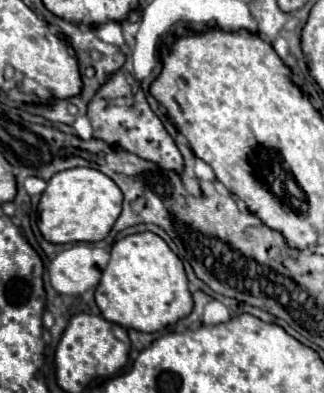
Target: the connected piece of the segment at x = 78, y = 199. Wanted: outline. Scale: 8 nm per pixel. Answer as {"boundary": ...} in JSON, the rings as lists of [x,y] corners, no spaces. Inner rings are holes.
{"boundary":[[[70,168],[54,174],[38,204],[38,230],[52,244],[100,242],[122,210],[122,192],[106,174],[92,168]]]}

